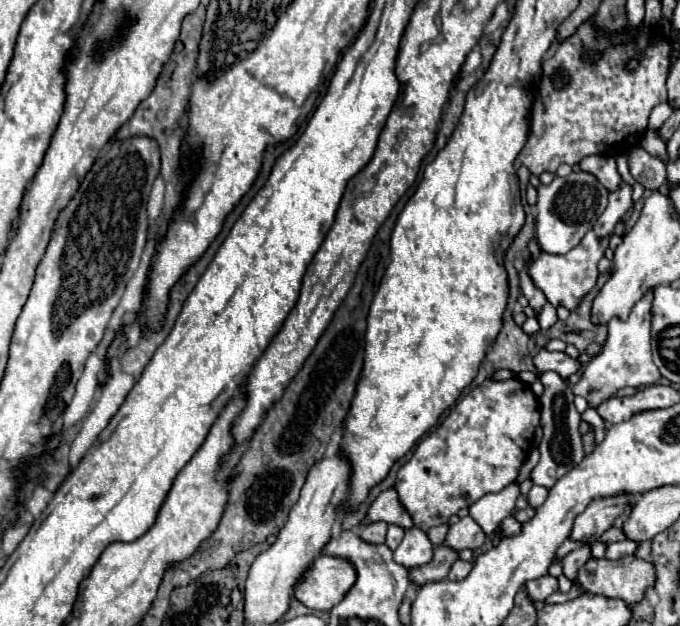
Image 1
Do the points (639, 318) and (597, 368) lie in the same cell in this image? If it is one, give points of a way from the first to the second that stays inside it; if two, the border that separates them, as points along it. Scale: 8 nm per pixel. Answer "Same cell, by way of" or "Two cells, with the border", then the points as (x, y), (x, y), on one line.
Same cell, by way of (615, 343)

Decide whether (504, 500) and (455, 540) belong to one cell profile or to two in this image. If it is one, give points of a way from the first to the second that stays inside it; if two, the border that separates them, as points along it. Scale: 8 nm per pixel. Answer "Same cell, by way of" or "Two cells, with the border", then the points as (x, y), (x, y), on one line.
Two cells, with the border (468, 515), (480, 525), (486, 536)

